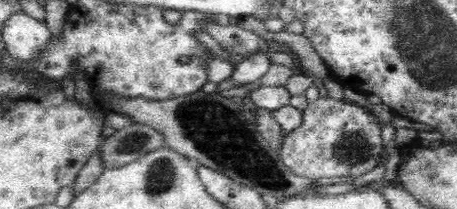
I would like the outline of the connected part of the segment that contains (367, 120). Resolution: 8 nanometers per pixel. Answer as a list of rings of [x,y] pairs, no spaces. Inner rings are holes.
[[[330,97],[314,100],[303,111],[302,126],[289,133],[283,140],[280,158],[284,164],[295,174],[306,177],[312,181],[317,178],[334,178],[336,176],[360,176],[376,168],[382,158],[386,156],[381,138],[381,124],[367,108],[359,108],[348,100],[338,101]]]

